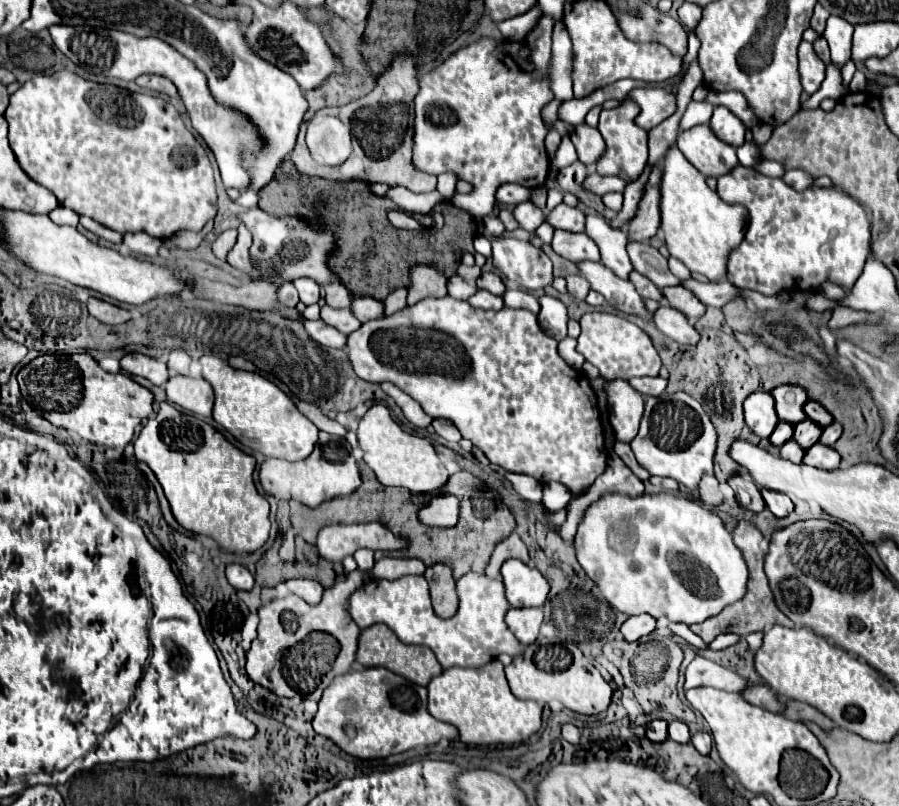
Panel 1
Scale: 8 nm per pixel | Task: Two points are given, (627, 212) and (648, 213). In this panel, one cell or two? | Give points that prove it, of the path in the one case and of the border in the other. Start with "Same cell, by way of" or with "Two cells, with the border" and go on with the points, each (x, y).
Two cells, with the border (624, 230), (627, 222), (637, 212), (643, 188), (645, 188), (653, 168)

